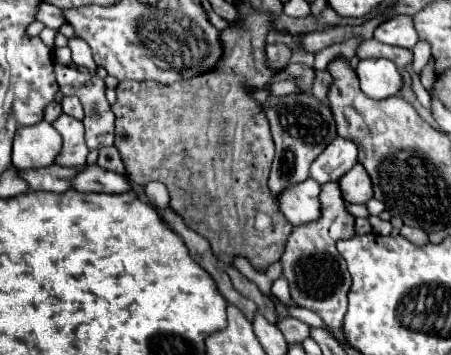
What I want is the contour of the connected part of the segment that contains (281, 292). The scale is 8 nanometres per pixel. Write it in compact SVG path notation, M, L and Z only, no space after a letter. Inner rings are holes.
M280 277L280 279L276 279L276 281L272 283L272 295L278 297L278 299L280 299L282 303L286 303L286 305L296 305L296 303L292 301L292 297L290 297L288 281L286 281L284 277Z

